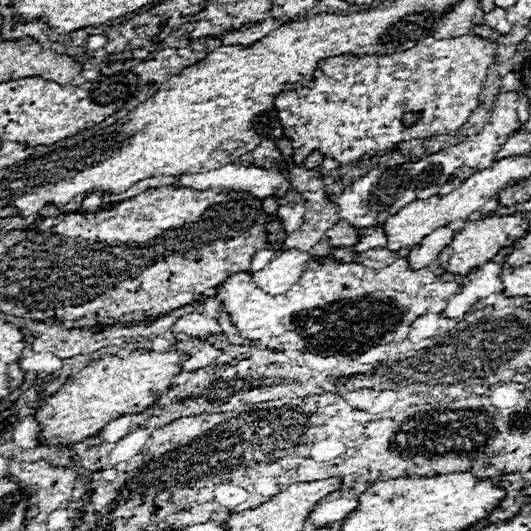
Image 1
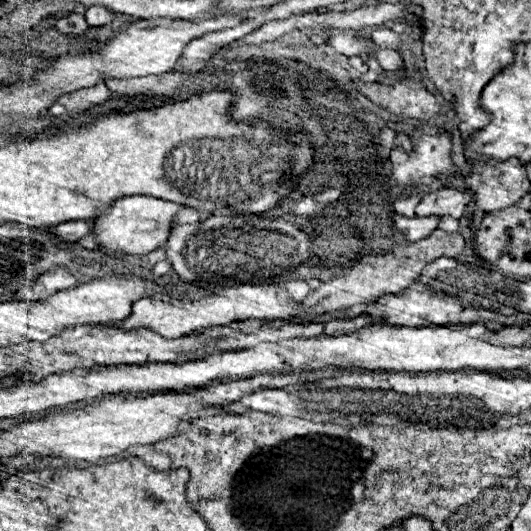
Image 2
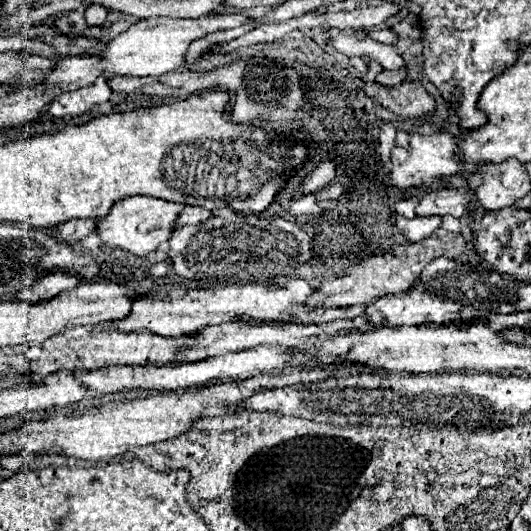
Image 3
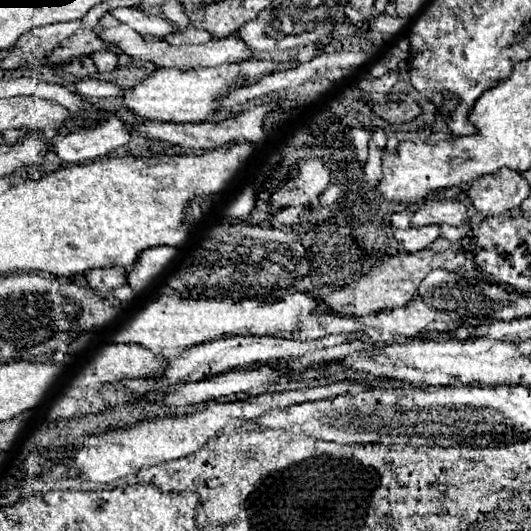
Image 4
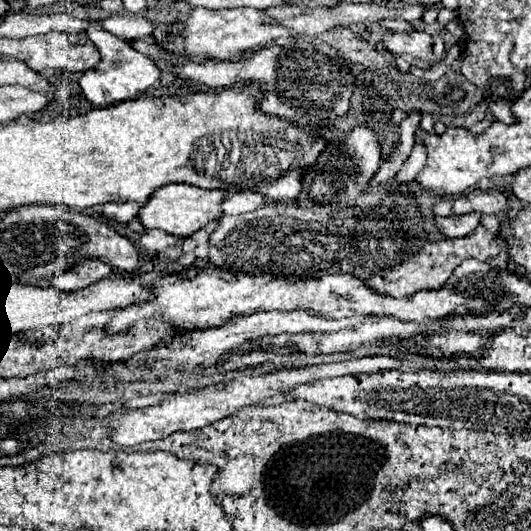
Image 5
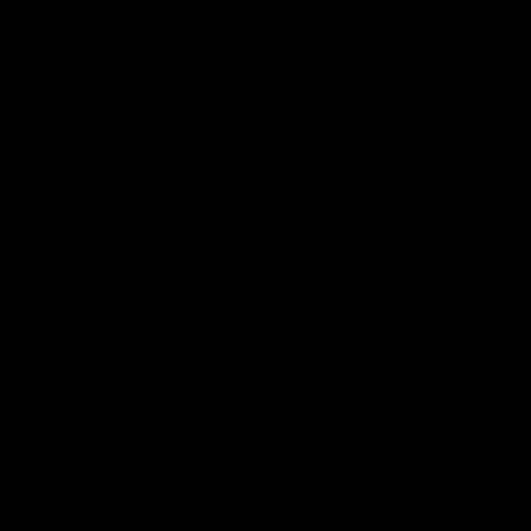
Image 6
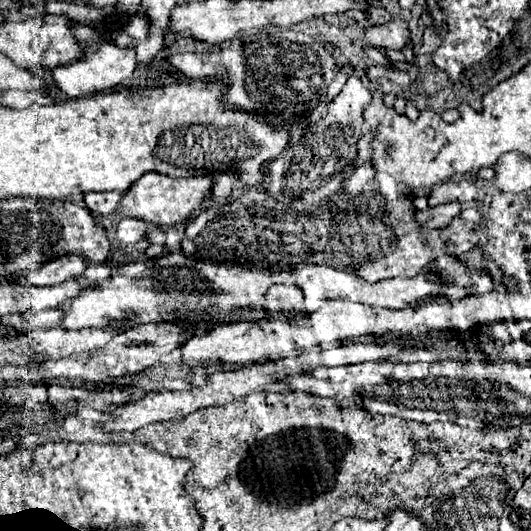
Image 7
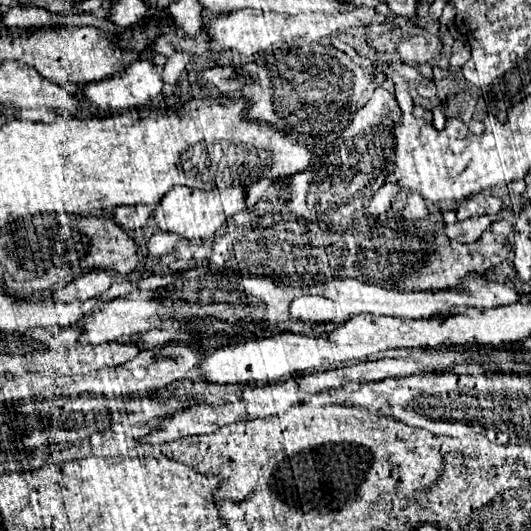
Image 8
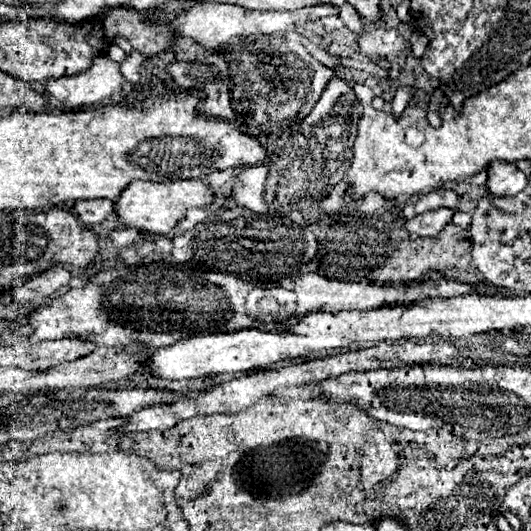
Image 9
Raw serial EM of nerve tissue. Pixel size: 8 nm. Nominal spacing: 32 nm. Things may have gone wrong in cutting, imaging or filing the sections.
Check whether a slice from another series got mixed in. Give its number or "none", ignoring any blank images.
1

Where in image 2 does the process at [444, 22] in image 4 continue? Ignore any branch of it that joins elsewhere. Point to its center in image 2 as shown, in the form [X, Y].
[474, 12]

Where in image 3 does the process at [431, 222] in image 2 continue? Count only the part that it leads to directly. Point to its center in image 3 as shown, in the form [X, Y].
[416, 229]

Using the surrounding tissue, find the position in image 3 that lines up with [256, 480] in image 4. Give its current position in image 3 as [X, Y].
[246, 459]

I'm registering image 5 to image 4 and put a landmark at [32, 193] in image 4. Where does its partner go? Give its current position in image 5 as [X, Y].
[59, 134]

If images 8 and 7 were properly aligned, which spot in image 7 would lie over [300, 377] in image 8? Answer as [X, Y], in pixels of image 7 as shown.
[272, 363]

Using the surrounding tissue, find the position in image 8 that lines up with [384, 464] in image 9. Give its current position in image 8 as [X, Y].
[424, 471]

